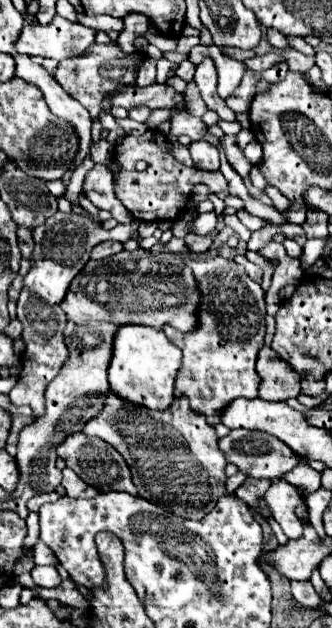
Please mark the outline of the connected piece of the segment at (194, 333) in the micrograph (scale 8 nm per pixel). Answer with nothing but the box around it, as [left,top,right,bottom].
[162,256,266,424]

